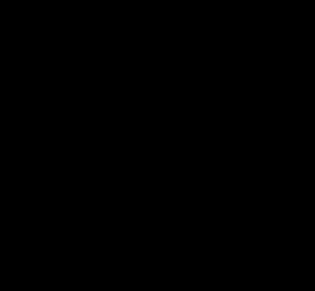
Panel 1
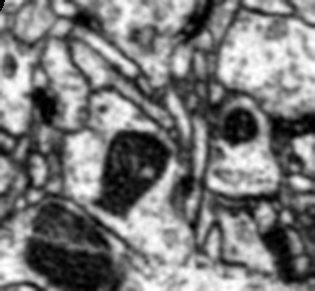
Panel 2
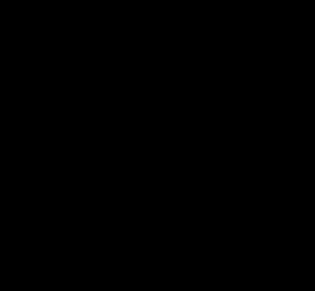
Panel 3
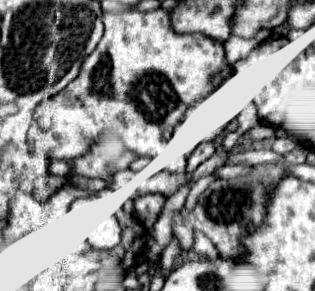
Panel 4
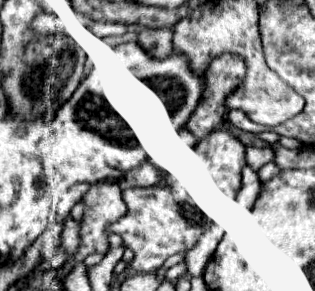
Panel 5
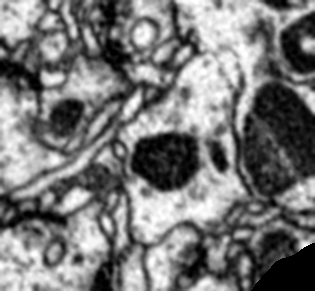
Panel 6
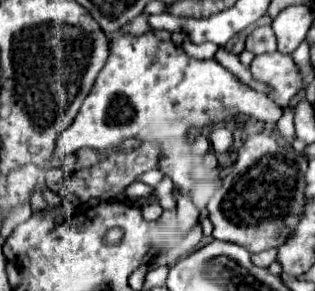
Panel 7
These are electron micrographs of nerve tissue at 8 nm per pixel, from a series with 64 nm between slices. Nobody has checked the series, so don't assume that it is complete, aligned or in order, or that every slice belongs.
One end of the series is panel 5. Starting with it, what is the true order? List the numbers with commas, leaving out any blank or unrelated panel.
5, 2, 6, 4, 7

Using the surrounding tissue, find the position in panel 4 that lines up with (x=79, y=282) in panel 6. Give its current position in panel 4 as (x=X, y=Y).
(x=300, y=64)

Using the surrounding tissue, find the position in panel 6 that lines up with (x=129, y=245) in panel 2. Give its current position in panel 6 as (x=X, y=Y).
(x=233, y=103)

